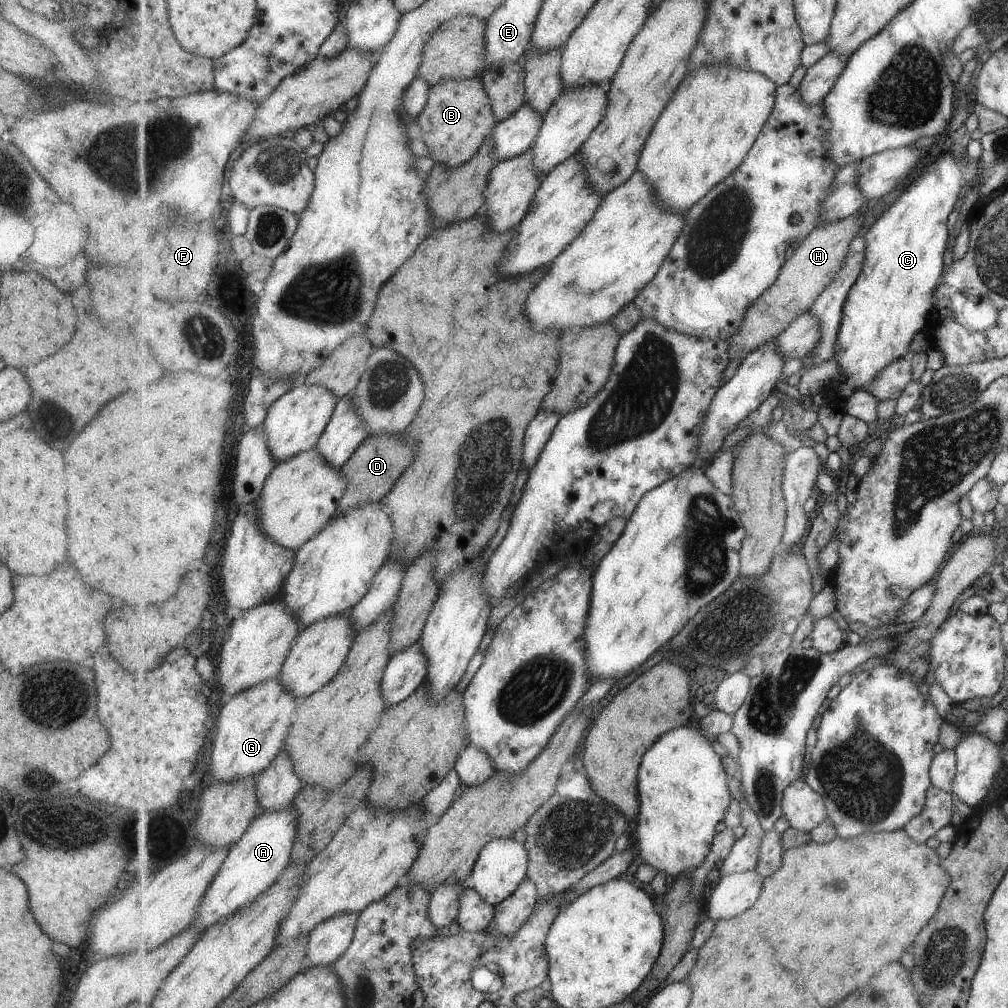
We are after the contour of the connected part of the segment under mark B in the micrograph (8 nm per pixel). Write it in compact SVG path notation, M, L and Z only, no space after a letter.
M482 76L464 81L443 81L430 88L430 97L425 110L415 119L421 128L419 139L427 146L428 157L435 163L445 163L448 167L455 168L471 160L488 136L493 134L497 125L493 103Z

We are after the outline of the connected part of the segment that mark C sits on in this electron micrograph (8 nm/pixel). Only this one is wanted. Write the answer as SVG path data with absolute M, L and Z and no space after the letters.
M941 154L941 160L927 167L926 172L917 177L901 196L877 219L865 234L868 250L861 276L853 285L852 292L844 304L844 317L836 344L835 362L839 364L846 376L844 382L853 384L855 390L863 389L887 369L893 361L910 356L909 348L913 338L928 325L929 316L934 311L936 289L941 280L941 256L947 244L947 214L953 210L957 192L962 186L976 183L976 160L958 161L951 154Z

